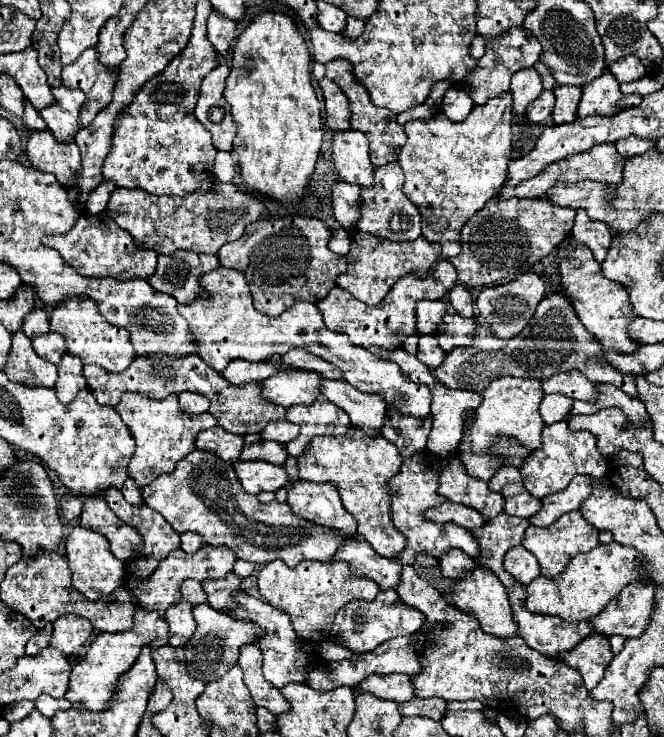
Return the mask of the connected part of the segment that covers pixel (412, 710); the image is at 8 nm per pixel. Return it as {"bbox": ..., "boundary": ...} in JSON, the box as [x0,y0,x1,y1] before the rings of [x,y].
{"bbox":[399,697,447,721],"boundary":[[[417,697],[417,699],[409,701],[409,703],[401,703],[399,711],[405,717],[421,715],[421,717],[429,717],[429,719],[439,721],[443,717],[443,713],[445,713],[445,705],[447,703],[443,699],[437,699],[437,697],[433,697],[433,699],[421,699],[421,697]]]}

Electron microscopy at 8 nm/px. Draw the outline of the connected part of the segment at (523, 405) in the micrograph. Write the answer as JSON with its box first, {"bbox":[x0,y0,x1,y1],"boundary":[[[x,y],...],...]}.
{"bbox":[457,377,545,481],"boundary":[[[501,377],[493,381],[481,395],[483,395],[483,403],[477,409],[475,423],[465,427],[465,435],[461,439],[457,453],[459,453],[459,459],[465,463],[465,469],[469,471],[469,475],[487,481],[503,465],[501,461],[495,461],[487,455],[487,449],[493,443],[495,435],[513,435],[529,451],[535,451],[537,447],[541,447],[541,431],[545,423],[539,415],[539,403],[543,399],[543,393],[541,393],[541,381],[537,379]]]}

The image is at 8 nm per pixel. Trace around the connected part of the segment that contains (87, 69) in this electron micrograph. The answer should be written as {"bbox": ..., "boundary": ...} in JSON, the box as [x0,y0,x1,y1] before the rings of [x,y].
{"bbox":[63,47,119,127],"boundary":[[[95,47],[85,49],[75,63],[63,67],[63,85],[77,87],[87,95],[81,109],[81,127],[87,127],[95,115],[111,103],[117,73],[119,69],[109,69],[99,63]]]}

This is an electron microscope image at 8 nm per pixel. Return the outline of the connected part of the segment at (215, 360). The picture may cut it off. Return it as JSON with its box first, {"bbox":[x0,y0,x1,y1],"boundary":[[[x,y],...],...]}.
{"bbox":[179,267,433,419],"boundary":[[[225,267],[205,273],[201,277],[201,285],[209,293],[209,299],[195,299],[189,305],[179,305],[179,315],[187,319],[191,335],[197,343],[197,353],[211,369],[217,369],[221,373],[231,363],[231,359],[265,361],[273,353],[285,355],[291,347],[303,347],[323,361],[337,365],[343,371],[345,381],[355,389],[369,395],[381,395],[387,401],[387,407],[399,409],[403,415],[411,415],[417,419],[431,417],[429,405],[433,395],[429,387],[425,387],[423,383],[411,383],[411,379],[401,373],[397,363],[379,359],[367,349],[351,345],[345,335],[329,331],[321,319],[321,313],[317,311],[317,305],[299,301],[279,317],[263,315],[253,307],[245,275],[241,271],[231,271]]]}

